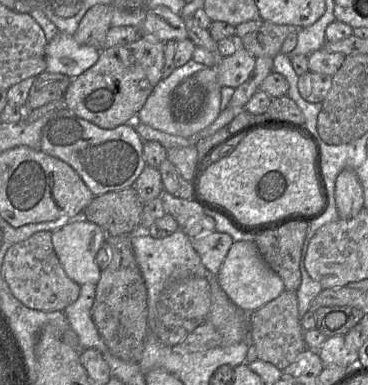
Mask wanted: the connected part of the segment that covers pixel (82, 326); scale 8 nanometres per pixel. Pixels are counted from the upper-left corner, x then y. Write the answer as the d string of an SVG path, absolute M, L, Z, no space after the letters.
M86 283L80 286L78 299L64 309L64 314L78 337L80 350L96 349L109 352L91 317L96 284Z

